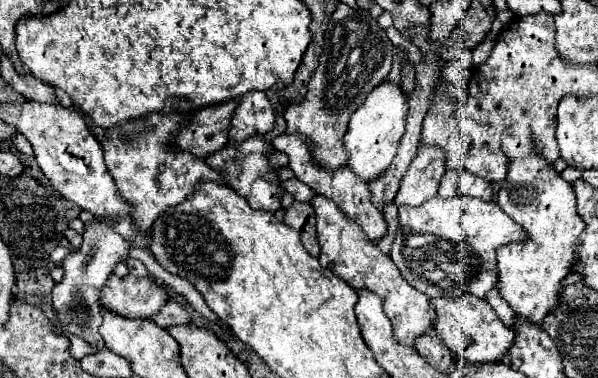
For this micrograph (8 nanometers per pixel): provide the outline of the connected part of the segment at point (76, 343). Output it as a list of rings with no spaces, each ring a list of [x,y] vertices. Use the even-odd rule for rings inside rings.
[[[62,328],[63,334],[70,340],[70,354],[73,358],[81,360],[85,355],[90,355],[95,352],[93,347],[83,341],[82,338],[68,333],[64,328]]]

